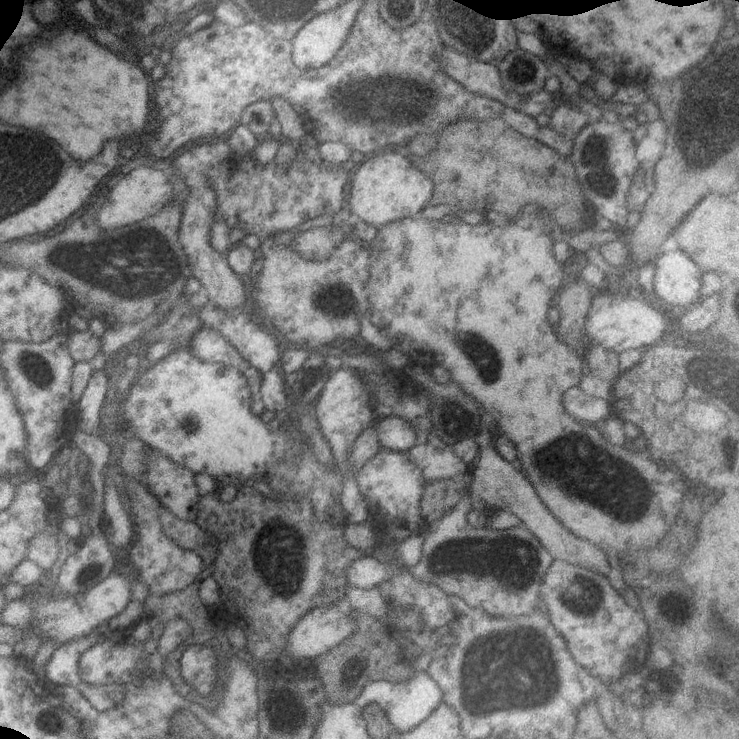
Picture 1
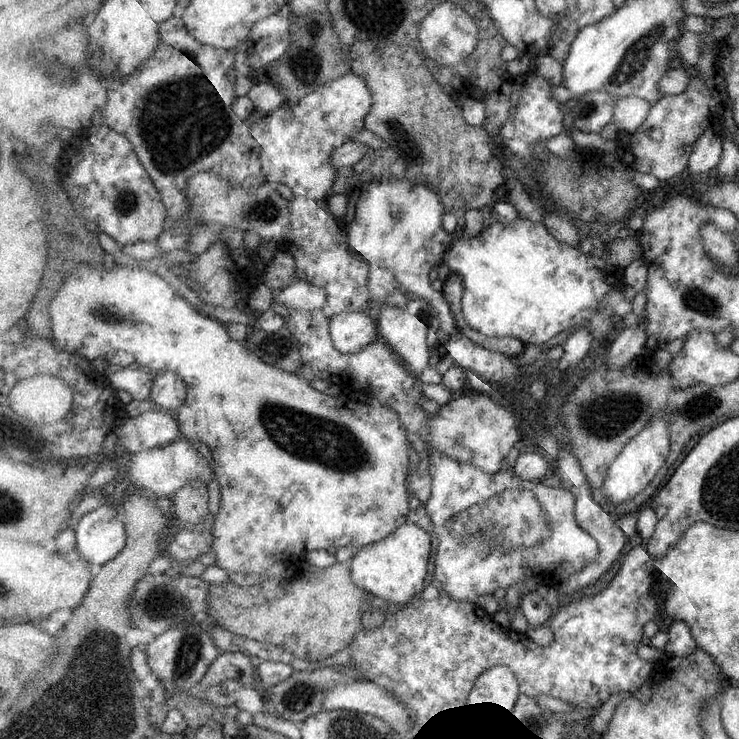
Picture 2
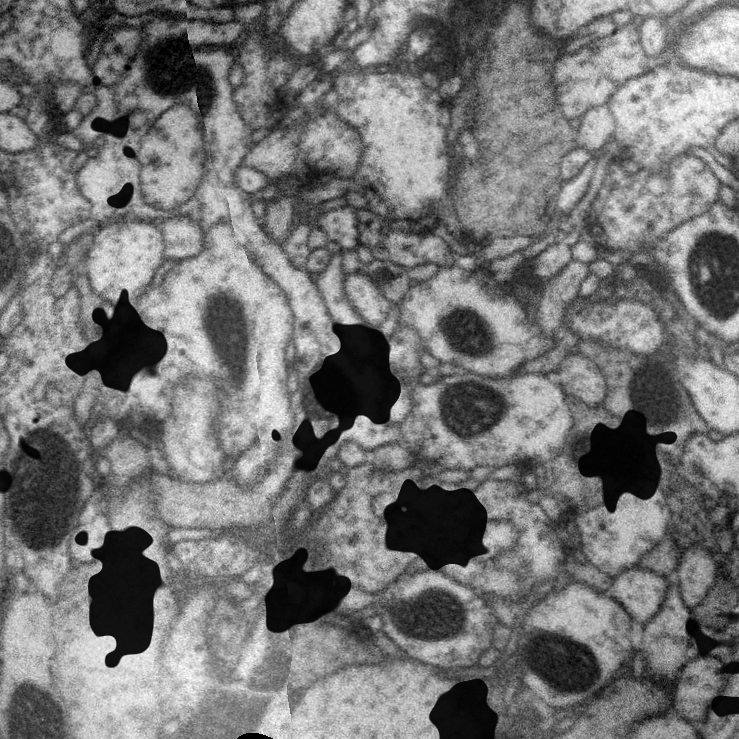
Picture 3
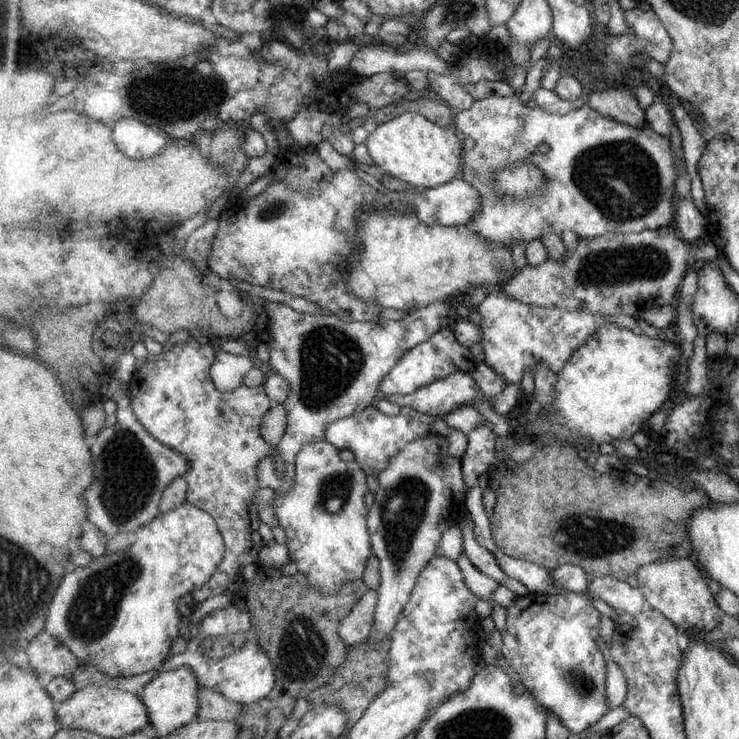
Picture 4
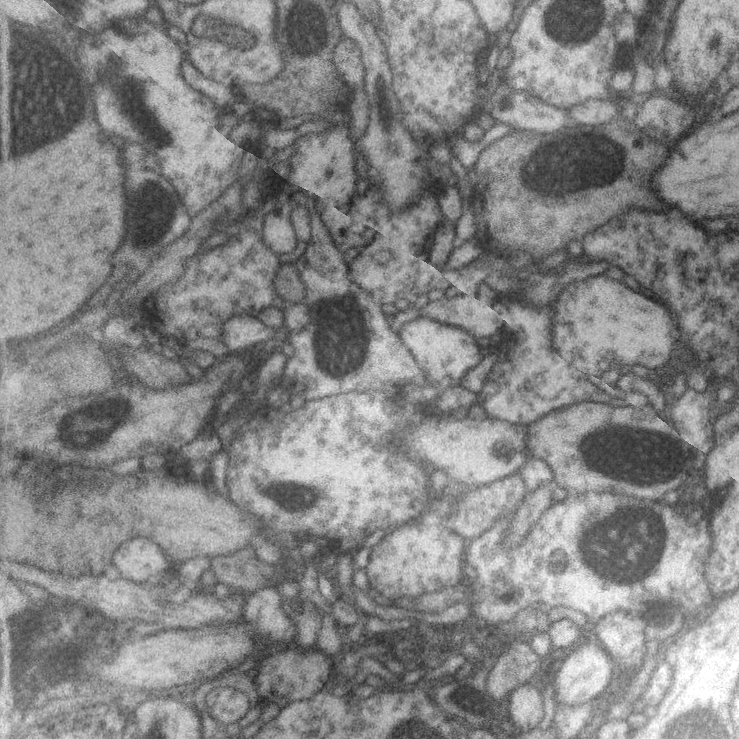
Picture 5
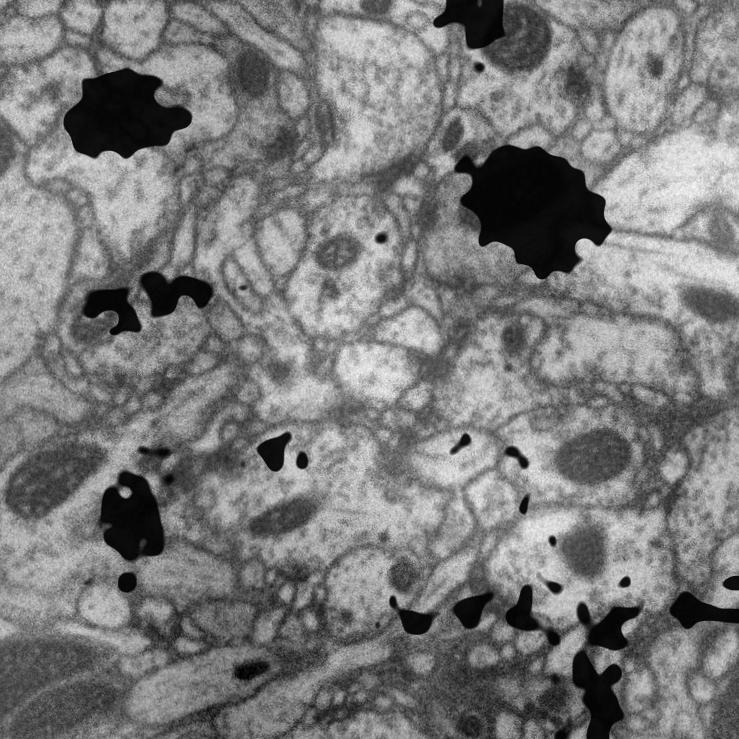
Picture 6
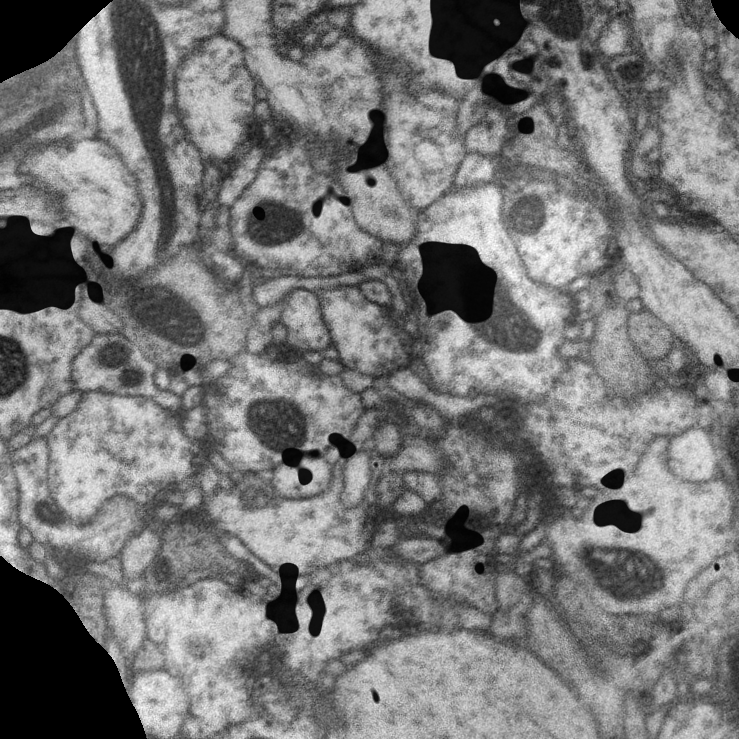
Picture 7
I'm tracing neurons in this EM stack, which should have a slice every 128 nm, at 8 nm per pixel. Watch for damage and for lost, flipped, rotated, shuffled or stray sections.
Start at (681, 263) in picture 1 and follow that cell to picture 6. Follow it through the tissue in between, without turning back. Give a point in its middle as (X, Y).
(104, 604)

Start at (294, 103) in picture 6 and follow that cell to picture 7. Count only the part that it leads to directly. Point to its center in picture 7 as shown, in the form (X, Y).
(136, 555)

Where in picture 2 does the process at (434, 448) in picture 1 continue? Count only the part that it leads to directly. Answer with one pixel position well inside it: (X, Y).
(302, 296)

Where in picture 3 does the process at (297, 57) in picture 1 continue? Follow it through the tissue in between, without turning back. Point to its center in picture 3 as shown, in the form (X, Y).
(7, 130)

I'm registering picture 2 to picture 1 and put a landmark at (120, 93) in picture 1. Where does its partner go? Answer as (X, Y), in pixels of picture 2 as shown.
(673, 604)

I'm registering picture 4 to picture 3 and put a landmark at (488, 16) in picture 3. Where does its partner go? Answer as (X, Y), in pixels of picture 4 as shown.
(722, 480)

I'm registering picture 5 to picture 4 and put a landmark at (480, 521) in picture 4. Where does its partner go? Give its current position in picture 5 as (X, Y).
(470, 174)

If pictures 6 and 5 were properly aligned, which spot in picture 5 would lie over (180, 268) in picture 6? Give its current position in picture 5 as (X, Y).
(249, 229)

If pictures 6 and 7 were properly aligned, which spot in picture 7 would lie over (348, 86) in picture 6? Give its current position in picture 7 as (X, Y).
(122, 490)

